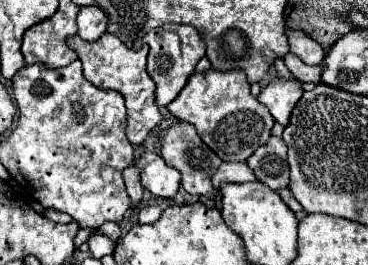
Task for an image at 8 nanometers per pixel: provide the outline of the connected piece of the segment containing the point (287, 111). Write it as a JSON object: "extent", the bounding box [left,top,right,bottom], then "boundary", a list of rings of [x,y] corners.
{"extent":[259,75,303,125],"boundary":[[[275,75],[267,83],[267,87],[261,89],[259,101],[271,111],[275,121],[279,121],[281,125],[287,125],[289,115],[291,115],[295,103],[301,99],[301,95],[303,95],[303,83],[301,81],[297,81],[295,77],[281,79],[279,75]]]}

